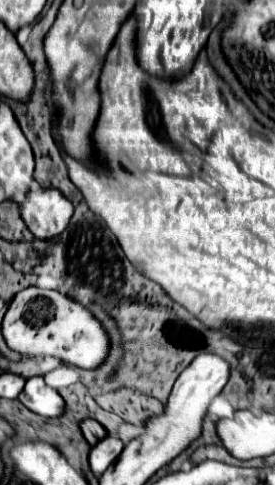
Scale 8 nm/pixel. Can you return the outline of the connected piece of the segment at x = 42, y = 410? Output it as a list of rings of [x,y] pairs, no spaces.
[[[30,377],[18,399],[34,413],[44,417],[58,417],[64,411],[64,401],[60,393],[44,383],[44,377]]]

